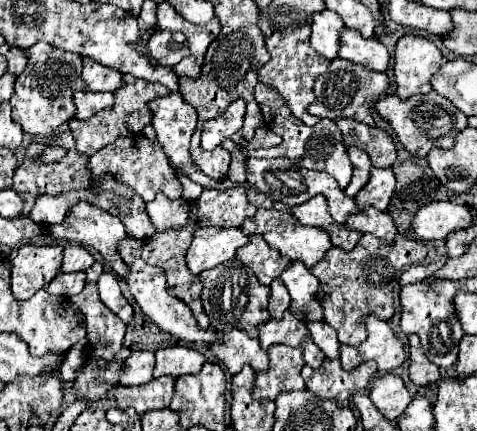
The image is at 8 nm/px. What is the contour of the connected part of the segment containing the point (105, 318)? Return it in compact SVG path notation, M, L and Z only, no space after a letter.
M96 262L92 268L88 268L86 270L88 278L86 278L84 290L78 296L72 296L70 300L86 318L86 326L88 326L86 354L88 354L88 358L96 356L106 362L112 362L114 354L122 348L126 326L98 298L96 282L102 272L104 270L102 270L100 262Z

